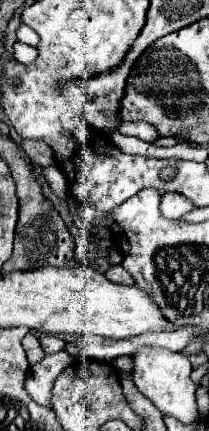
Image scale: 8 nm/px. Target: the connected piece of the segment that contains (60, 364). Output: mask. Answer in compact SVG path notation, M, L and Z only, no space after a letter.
M59 351L53 355L45 355L41 359L41 363L35 363L33 367L29 367L27 371L27 379L25 379L25 391L29 393L29 397L43 405L49 407L49 399L51 399L51 387L53 387L53 379L71 363L71 355L67 351Z

